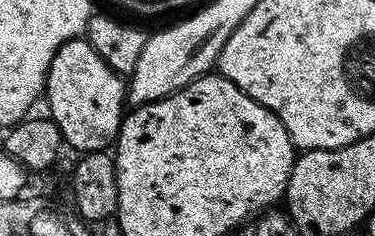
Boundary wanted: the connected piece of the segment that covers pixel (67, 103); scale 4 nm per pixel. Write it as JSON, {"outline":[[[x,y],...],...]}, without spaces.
{"outline":[[[79,37],[60,45],[56,57],[52,57],[52,65],[46,74],[44,103],[45,99],[50,106],[49,118],[60,129],[67,148],[75,147],[78,153],[105,151],[118,138],[128,107],[128,83],[110,68],[96,49],[92,49],[86,38]]]}

